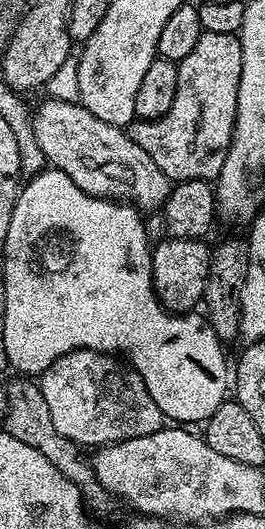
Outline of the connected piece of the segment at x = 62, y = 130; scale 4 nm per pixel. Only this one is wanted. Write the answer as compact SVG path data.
M45 99L45 102L32 114L34 137L45 156L46 162L52 168L63 171L83 191L92 197L108 197L111 201L132 203L141 211L157 211L165 204L169 197L171 182L159 167L155 167L155 159L129 138L128 132L122 126L103 123L103 119L95 119L91 111L87 111L79 103L72 101L54 101Z

